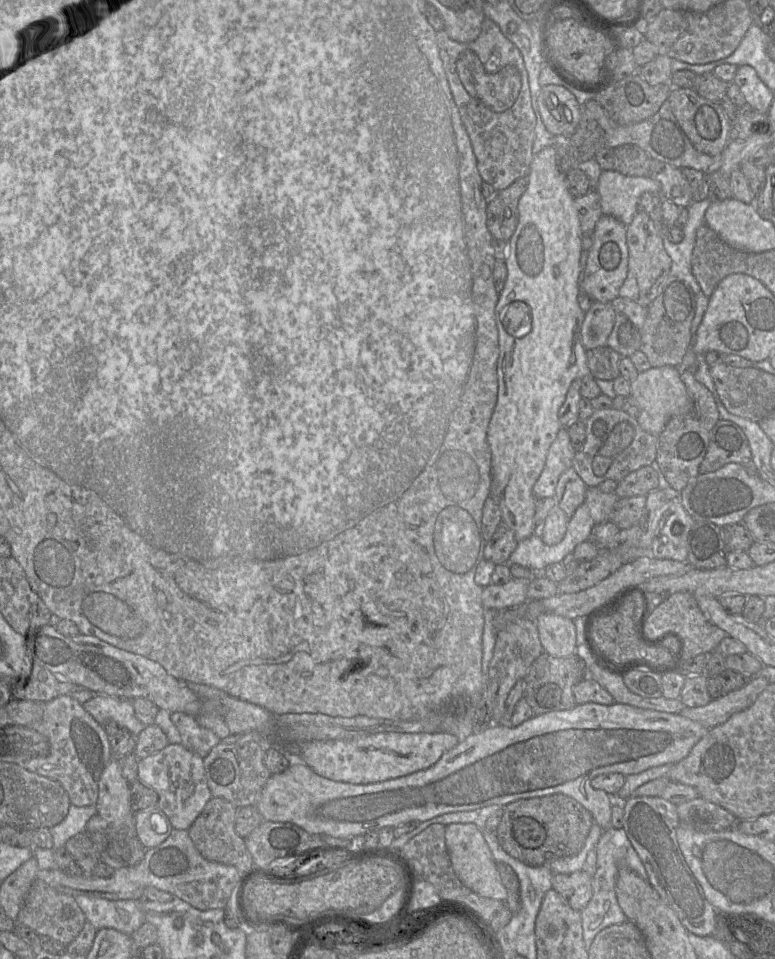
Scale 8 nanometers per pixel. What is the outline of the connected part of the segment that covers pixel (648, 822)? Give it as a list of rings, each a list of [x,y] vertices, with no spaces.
[[[659,796],[629,797],[623,801],[623,827],[643,864],[650,864],[665,892],[665,902],[688,932],[713,935],[719,913],[706,899],[702,887],[679,848],[676,830],[680,825],[677,806]]]

